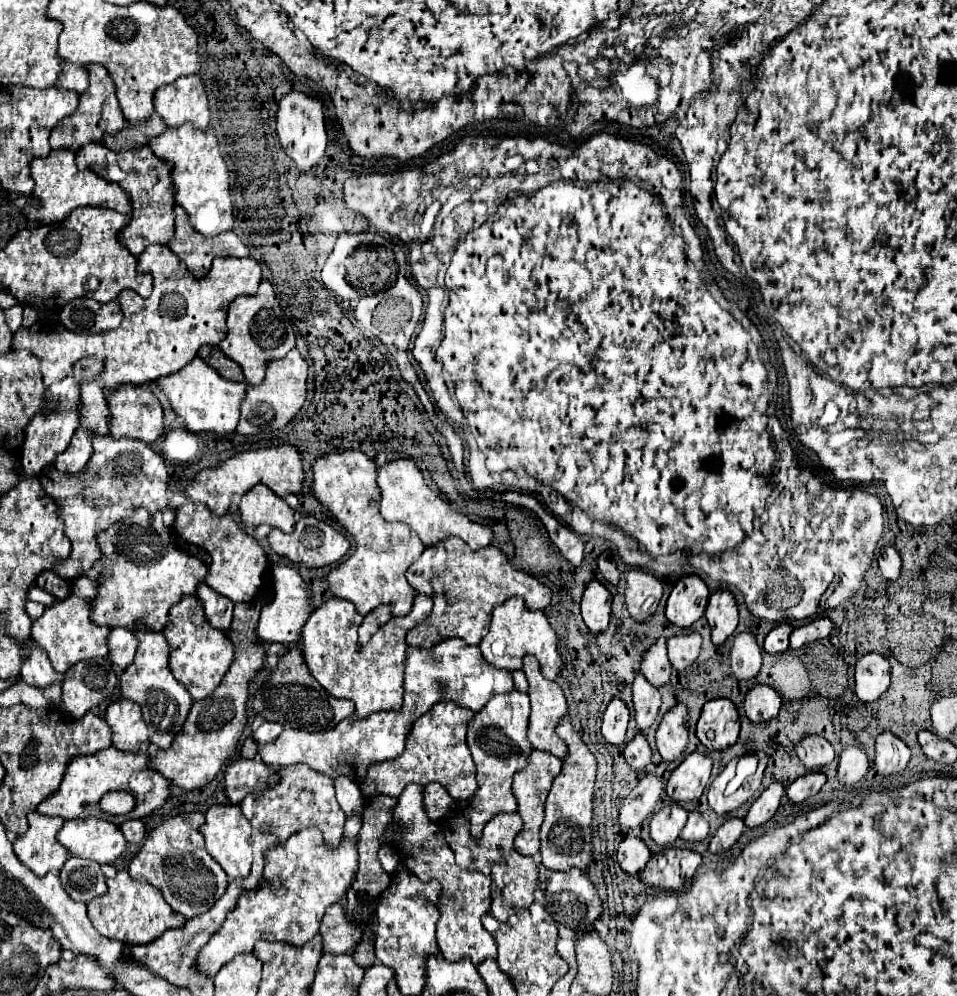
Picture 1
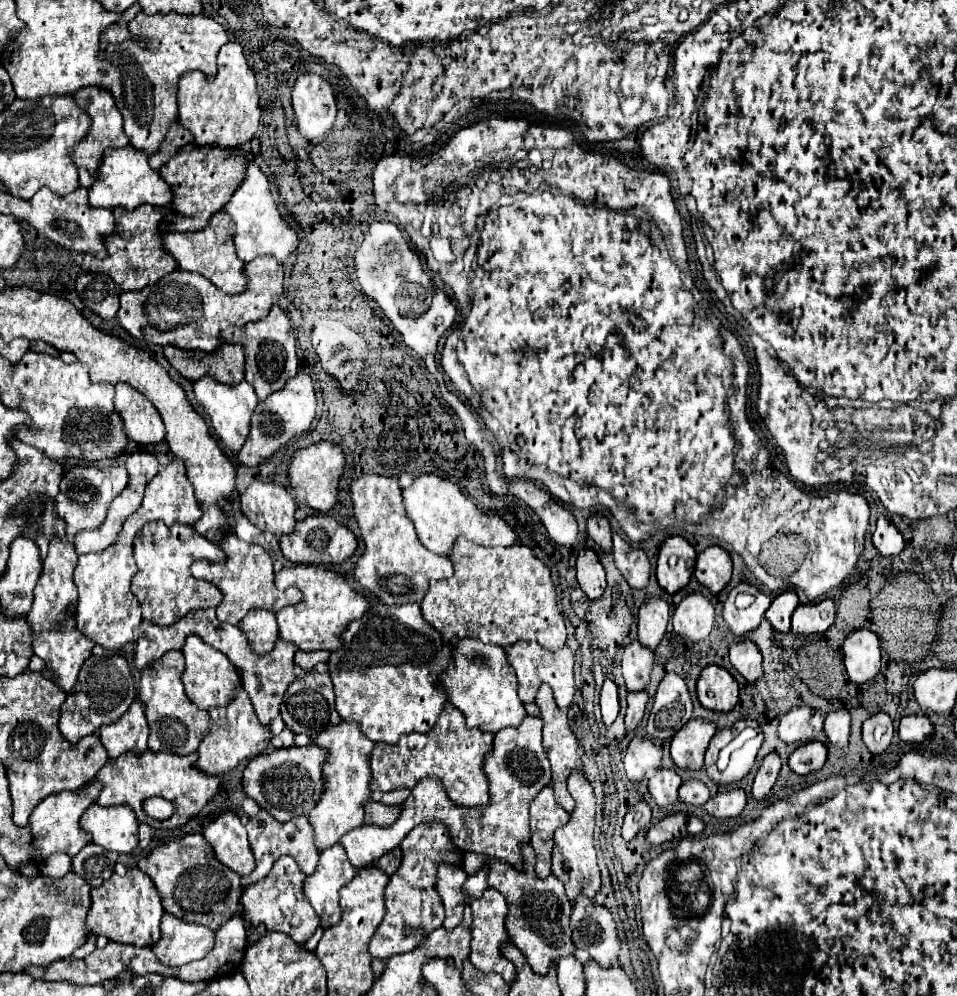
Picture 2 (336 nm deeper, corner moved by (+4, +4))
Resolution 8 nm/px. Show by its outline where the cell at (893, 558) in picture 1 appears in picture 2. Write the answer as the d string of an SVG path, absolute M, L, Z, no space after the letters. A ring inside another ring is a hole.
M879 516L879 520L877 520L877 528L873 532L873 546L883 556L895 556L905 546L901 532L897 530L897 526L887 516Z

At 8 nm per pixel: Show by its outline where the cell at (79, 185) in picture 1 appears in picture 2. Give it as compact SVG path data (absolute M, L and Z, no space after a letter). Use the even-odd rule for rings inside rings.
M133 146L125 148L109 148L103 156L103 164L99 168L95 184L89 188L89 204L93 208L125 208L133 210L141 204L151 206L169 206L173 200L171 186L165 184L159 172L149 166L149 156Z

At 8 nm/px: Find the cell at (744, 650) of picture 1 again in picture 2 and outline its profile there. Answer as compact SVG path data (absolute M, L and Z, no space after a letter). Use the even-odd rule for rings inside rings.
M741 582L737 588L729 590L729 594L727 594L727 600L723 604L723 618L725 618L725 622L729 624L729 628L735 636L743 636L745 632L755 630L759 626L759 622L761 622L765 610L769 608L769 604L771 604L771 598L767 594L759 592L759 588L751 586L749 582ZM739 592L749 592L749 594L755 596L753 604L747 606L745 610L737 610L735 604L733 604L735 596Z

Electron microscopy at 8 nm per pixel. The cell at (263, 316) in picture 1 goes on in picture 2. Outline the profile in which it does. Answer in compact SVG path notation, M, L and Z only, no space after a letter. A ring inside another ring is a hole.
M275 304L271 312L257 322L245 324L243 328L233 328L223 332L225 342L237 342L245 348L245 380L253 384L259 400L263 402L269 394L285 388L287 380L299 372L299 360L295 354L295 336L289 326L285 312Z

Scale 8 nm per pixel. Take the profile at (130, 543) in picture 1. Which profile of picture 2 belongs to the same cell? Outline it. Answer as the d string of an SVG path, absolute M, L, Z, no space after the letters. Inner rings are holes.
M161 520L147 524L147 528L143 528L135 536L135 560L139 572L133 578L131 590L141 604L145 620L153 624L169 626L181 620L191 610L215 608L223 600L217 586L191 576L191 564L195 560L209 560L221 564L227 558L217 544L211 544L207 538L199 536L189 524L175 522L173 526L165 526Z

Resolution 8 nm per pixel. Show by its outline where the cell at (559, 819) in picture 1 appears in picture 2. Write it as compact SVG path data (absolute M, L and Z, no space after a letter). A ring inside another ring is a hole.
M573 772L567 780L569 794L575 800L575 810L571 812L571 820L555 832L555 848L553 848L553 876L565 886L565 894L571 902L577 896L585 894L595 898L601 888L601 876L597 868L597 852L593 846L593 828L595 828L595 794L591 784L581 772Z

